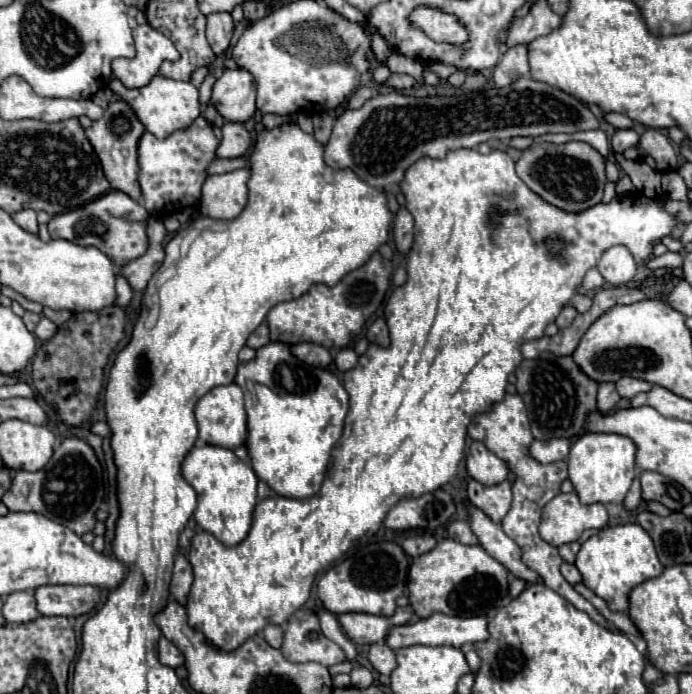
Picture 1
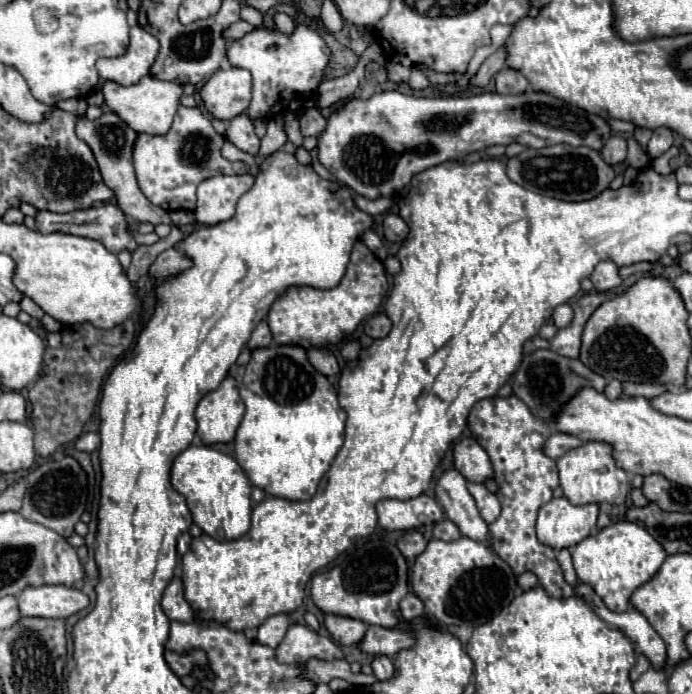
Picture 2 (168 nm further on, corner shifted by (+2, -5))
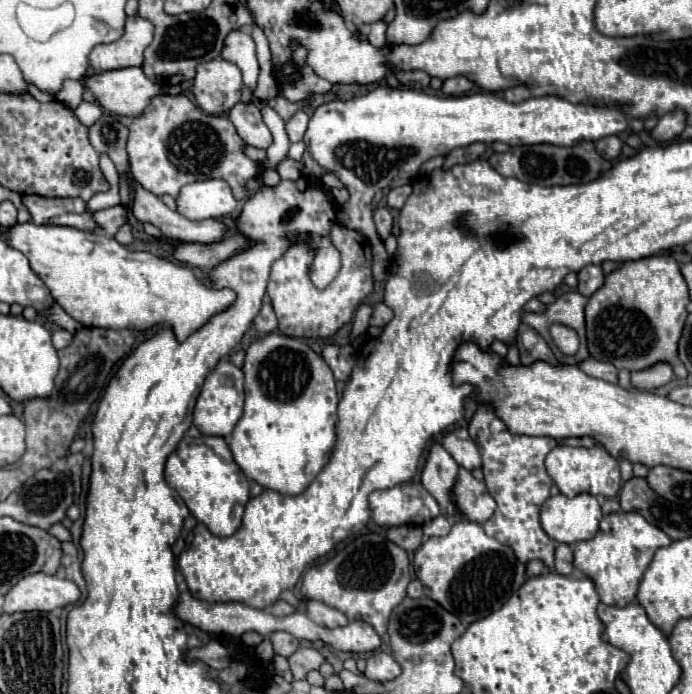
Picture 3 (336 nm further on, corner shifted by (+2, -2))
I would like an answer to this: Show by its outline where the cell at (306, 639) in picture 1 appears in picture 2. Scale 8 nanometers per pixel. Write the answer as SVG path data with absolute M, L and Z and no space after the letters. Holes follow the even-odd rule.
M291 625L283 637L283 641L275 649L277 661L299 665L311 657L319 659L343 659L343 653L333 645L329 637L317 635L305 625Z

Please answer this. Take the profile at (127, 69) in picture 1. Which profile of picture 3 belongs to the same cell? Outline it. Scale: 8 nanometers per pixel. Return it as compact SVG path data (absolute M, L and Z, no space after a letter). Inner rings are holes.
M139 16L127 18L125 34L117 42L101 44L93 48L93 52L89 54L91 66L95 68L95 72L141 66L143 52L151 44L151 38L153 38L151 22Z

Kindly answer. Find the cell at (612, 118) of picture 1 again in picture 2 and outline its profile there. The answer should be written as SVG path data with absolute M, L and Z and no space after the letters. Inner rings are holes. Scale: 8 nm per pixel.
M630 138L627 141L628 153L623 163L623 167L635 167L635 169L641 169L641 167L647 167L649 159L645 157L645 151L641 149L641 146L634 138Z

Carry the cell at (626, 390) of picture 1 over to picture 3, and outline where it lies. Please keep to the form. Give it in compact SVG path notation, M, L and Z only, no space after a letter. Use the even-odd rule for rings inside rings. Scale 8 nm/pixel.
M659 364L659 366L651 366L651 370L641 370L641 372L633 372L631 374L631 384L637 390L655 390L665 386L667 382L671 382L673 378L673 370L671 364Z

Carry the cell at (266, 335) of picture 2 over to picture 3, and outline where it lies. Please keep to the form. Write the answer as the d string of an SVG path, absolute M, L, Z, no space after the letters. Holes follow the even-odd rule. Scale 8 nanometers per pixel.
M265 296L265 300L263 300L263 308L261 308L259 316L255 318L253 326L255 326L257 332L261 332L261 334L269 334L269 332L275 332L275 330L277 330L277 318L275 318L275 312L273 312L271 302L269 302L267 296Z

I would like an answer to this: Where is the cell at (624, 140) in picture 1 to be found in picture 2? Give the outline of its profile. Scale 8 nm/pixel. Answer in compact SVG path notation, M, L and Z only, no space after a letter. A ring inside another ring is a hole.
M613 135L607 139L607 143L601 149L601 157L603 161L607 161L609 165L617 165L623 163L627 157L627 141L619 135Z

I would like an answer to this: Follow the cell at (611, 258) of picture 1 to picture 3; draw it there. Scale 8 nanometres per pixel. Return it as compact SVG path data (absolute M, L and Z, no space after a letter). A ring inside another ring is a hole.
M585 266L579 272L579 292L583 296L591 296L605 284L605 272L601 266Z

